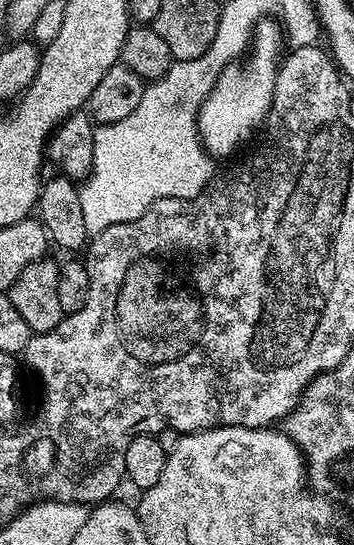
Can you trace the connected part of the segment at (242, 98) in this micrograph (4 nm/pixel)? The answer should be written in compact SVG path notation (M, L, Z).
M274 18L261 19L255 25L246 58L226 67L219 74L219 80L203 103L198 118L199 138L208 155L219 160L233 154L258 127L260 130L266 124L275 92L275 74L279 71L281 56L284 54L283 47L285 32L282 26Z

